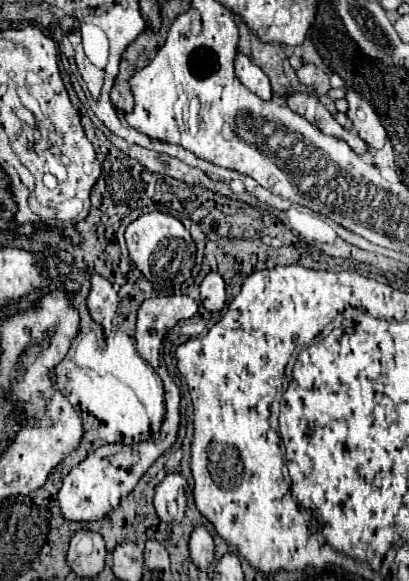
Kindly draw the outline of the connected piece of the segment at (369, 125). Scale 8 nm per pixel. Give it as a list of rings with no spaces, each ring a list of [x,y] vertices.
[[[347,89],[345,99],[349,103],[347,115],[353,121],[353,129],[359,133],[361,139],[365,139],[371,149],[381,149],[387,141],[387,133],[371,103],[353,89]]]

